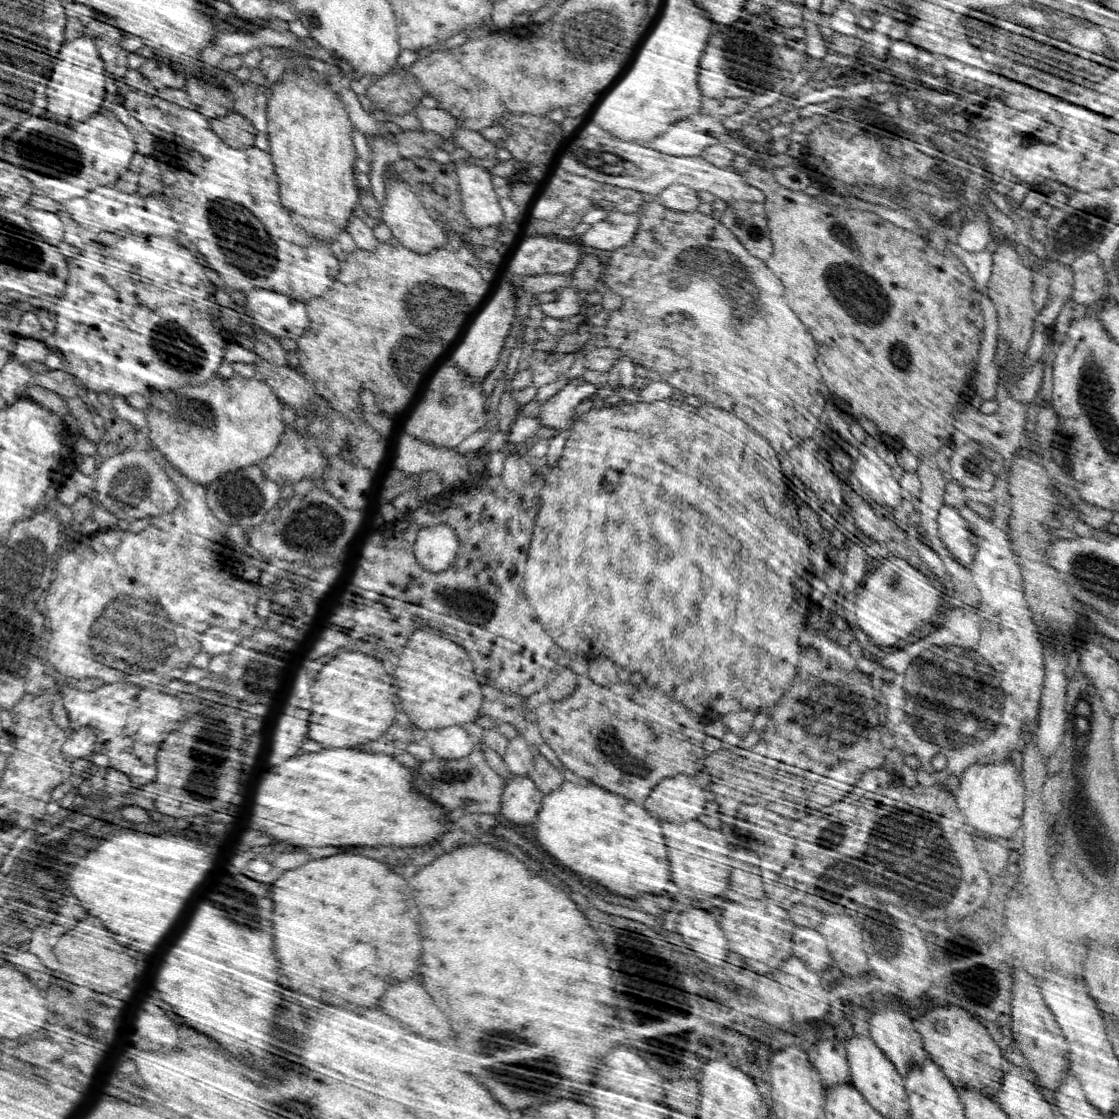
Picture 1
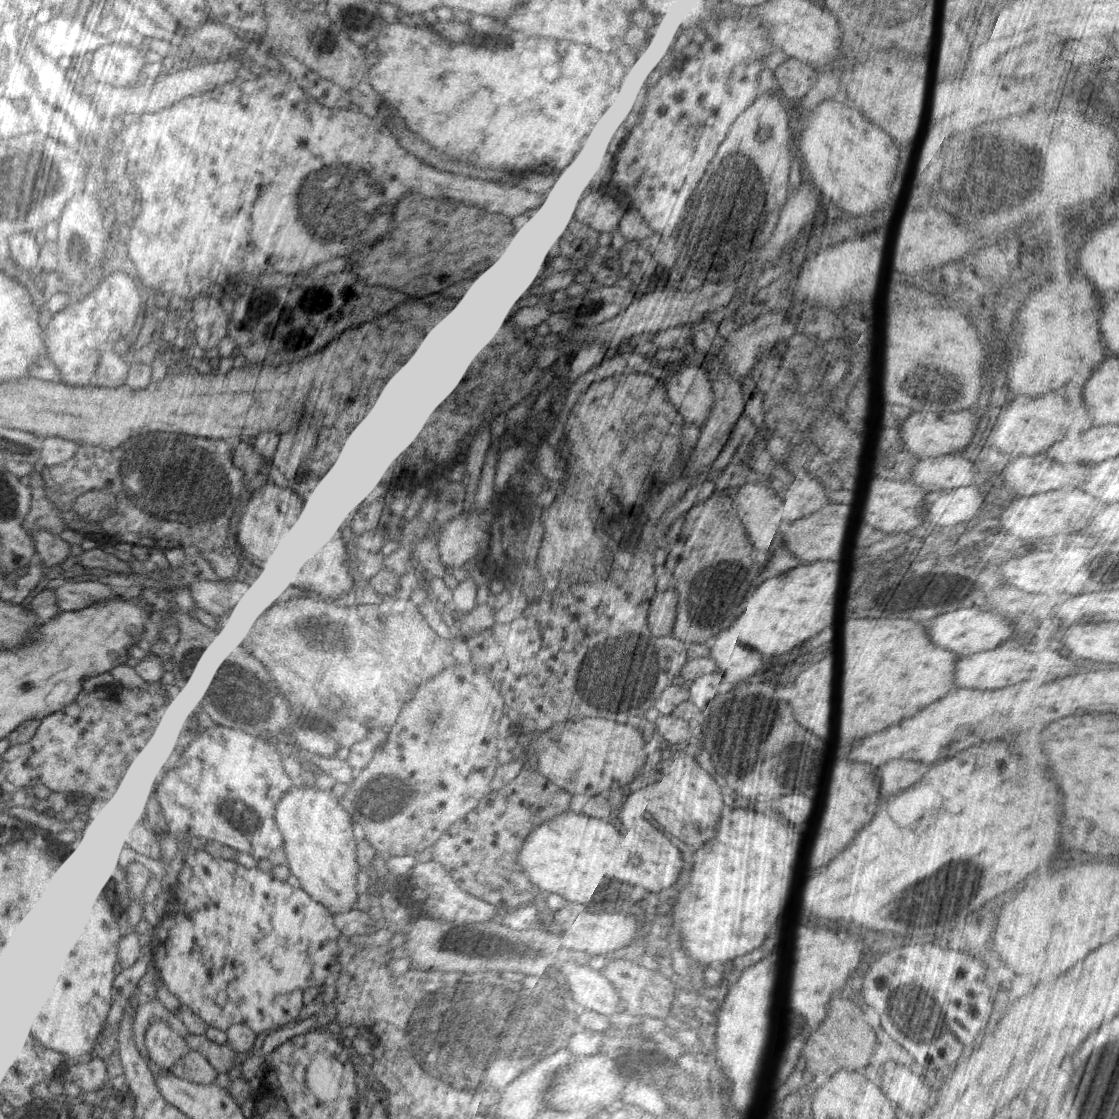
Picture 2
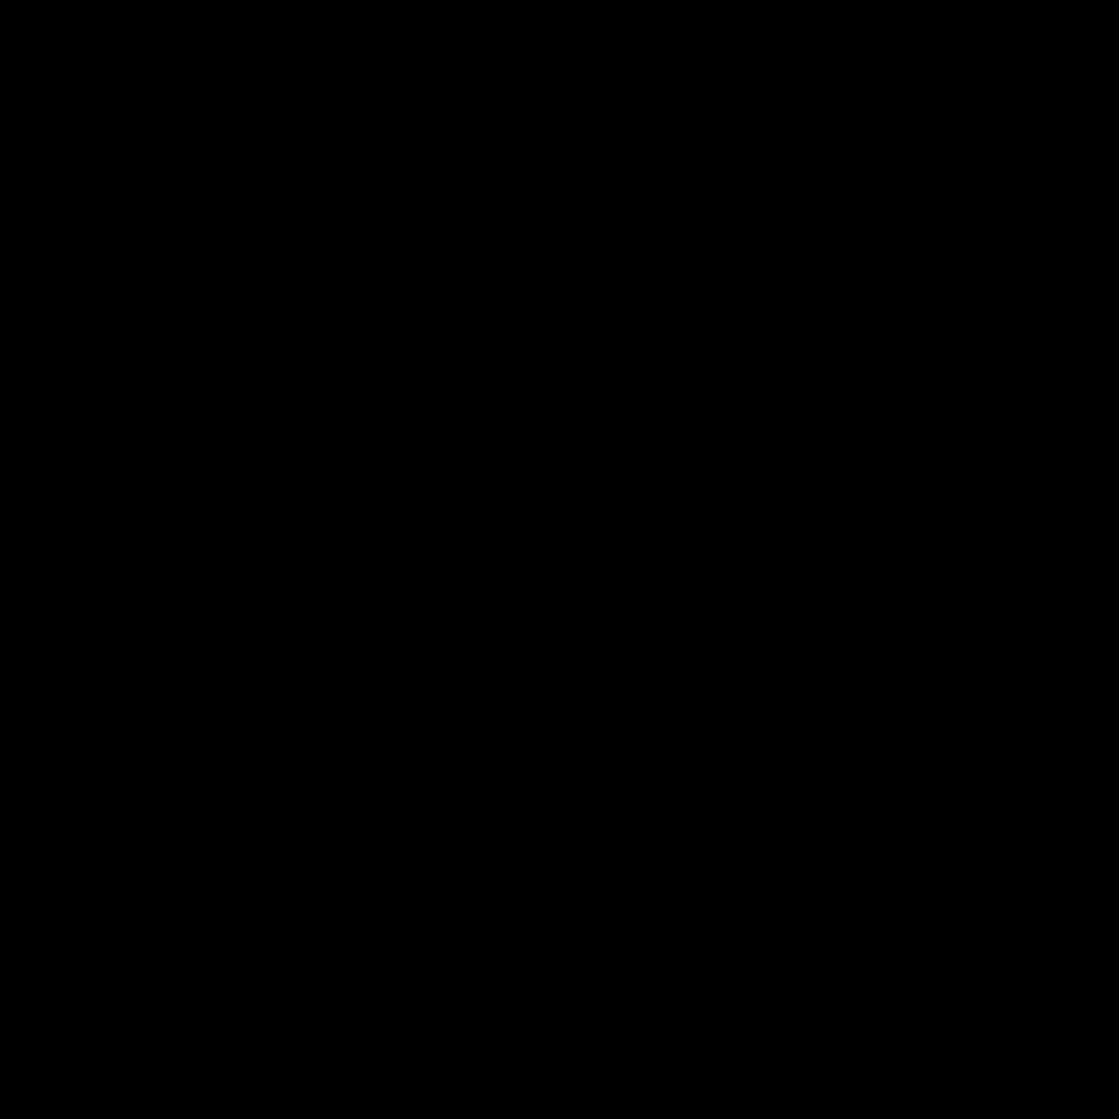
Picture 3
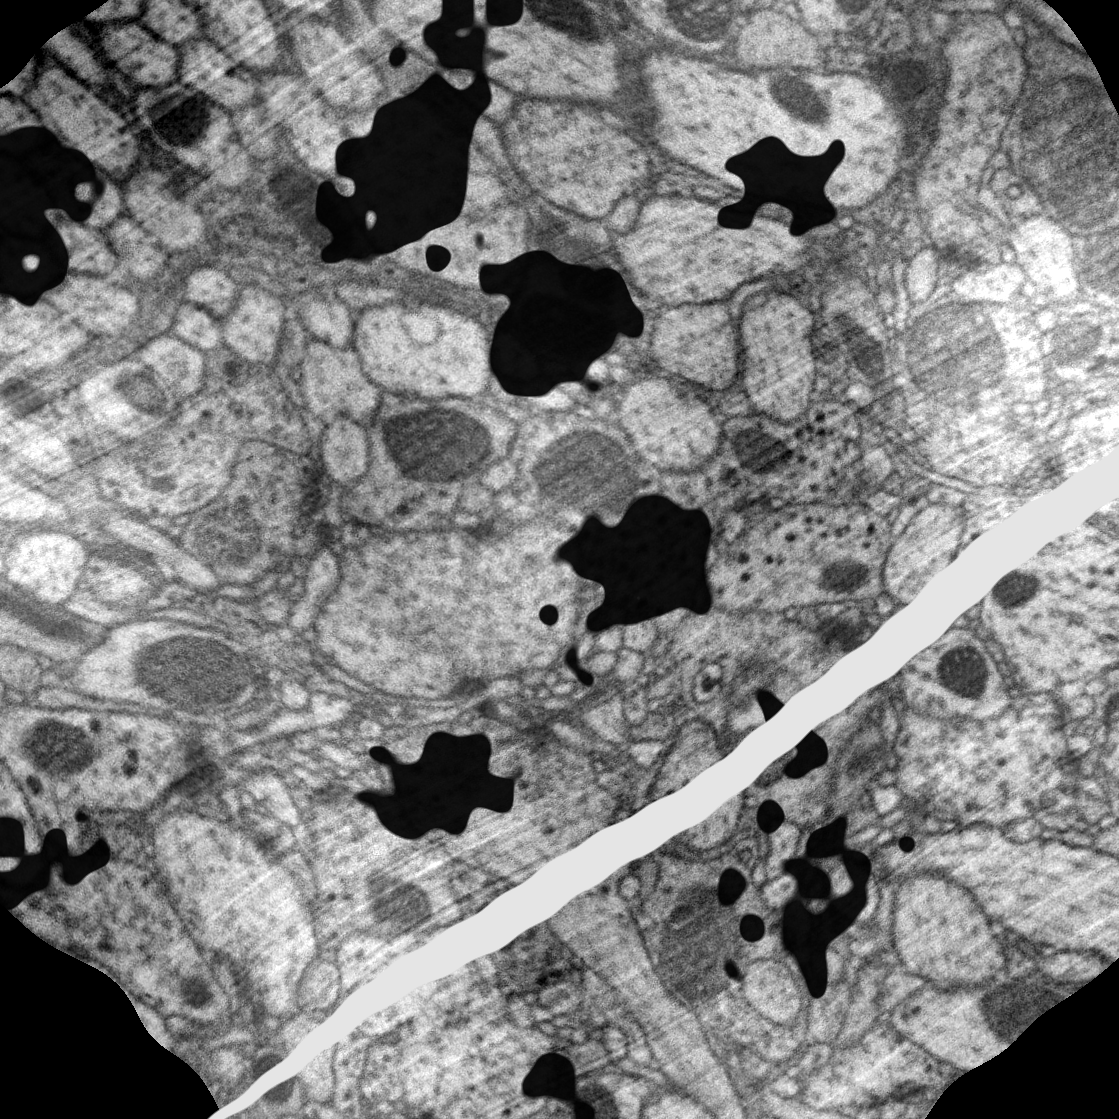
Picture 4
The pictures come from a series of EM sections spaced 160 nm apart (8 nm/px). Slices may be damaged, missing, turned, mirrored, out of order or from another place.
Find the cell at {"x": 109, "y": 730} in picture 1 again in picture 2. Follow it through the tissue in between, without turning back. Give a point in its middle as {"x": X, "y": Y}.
{"x": 522, "y": 1103}

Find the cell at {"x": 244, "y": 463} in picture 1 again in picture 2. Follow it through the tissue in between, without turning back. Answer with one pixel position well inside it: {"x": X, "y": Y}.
{"x": 321, "y": 845}

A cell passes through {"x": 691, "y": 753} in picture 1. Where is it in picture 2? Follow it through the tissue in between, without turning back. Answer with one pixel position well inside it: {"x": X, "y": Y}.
{"x": 714, "y": 569}

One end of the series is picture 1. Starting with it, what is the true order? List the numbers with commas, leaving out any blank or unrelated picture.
1, 4, 2

